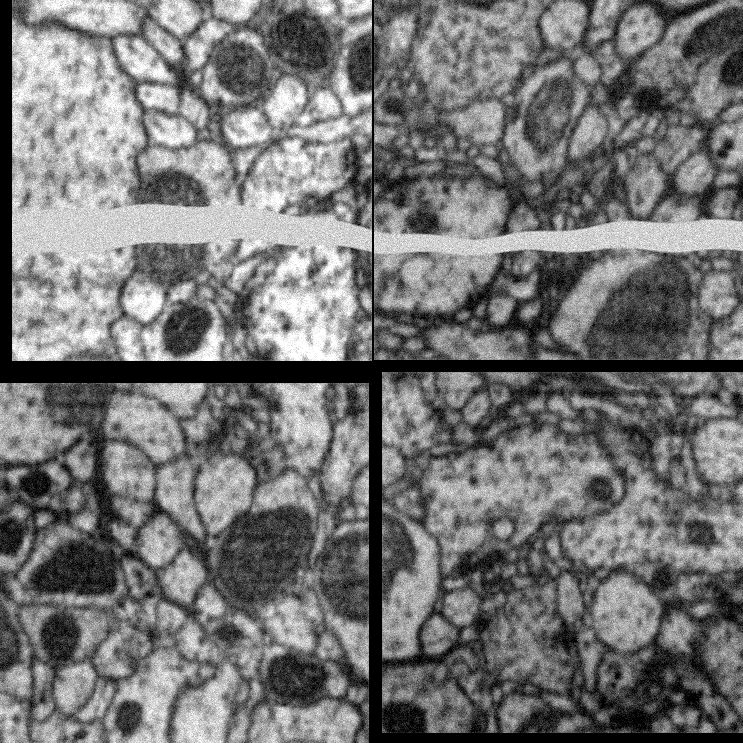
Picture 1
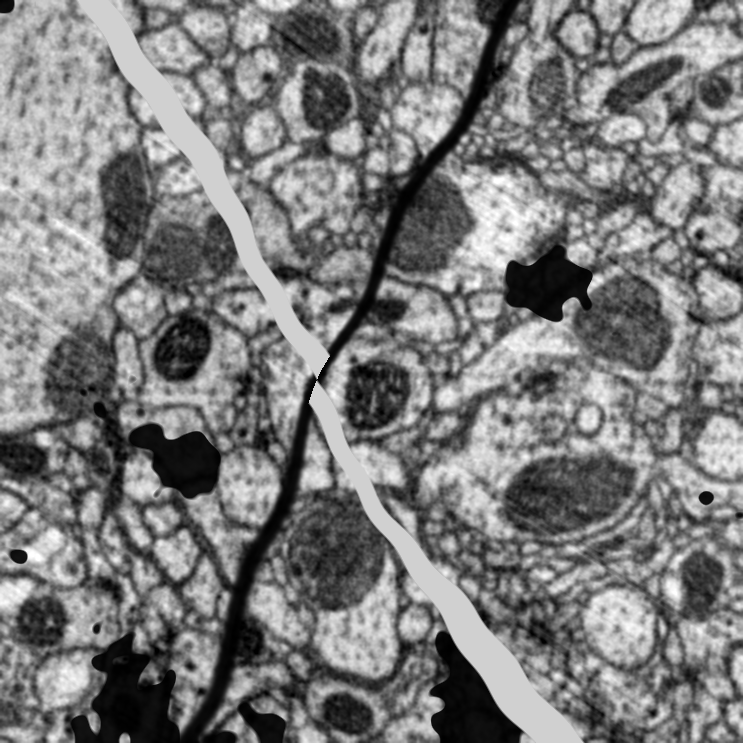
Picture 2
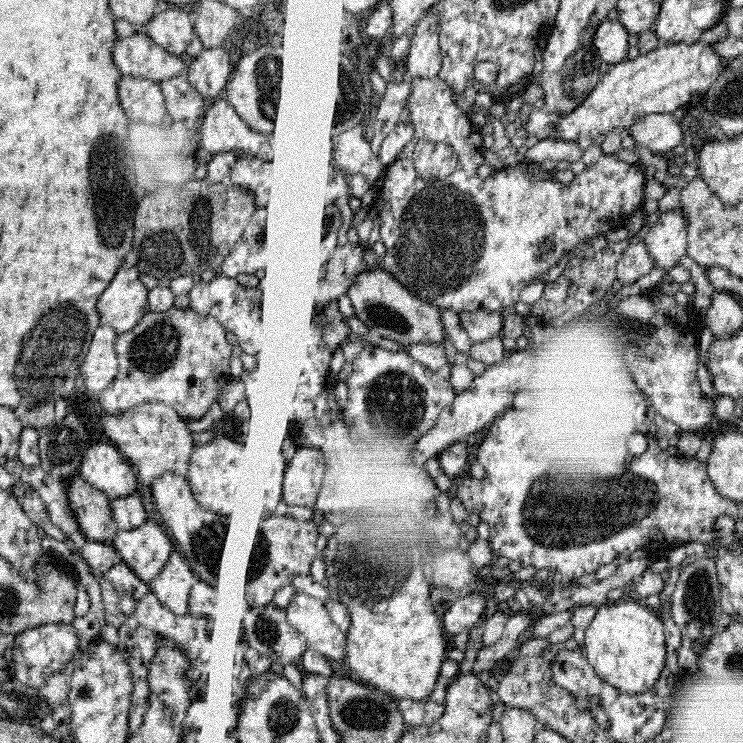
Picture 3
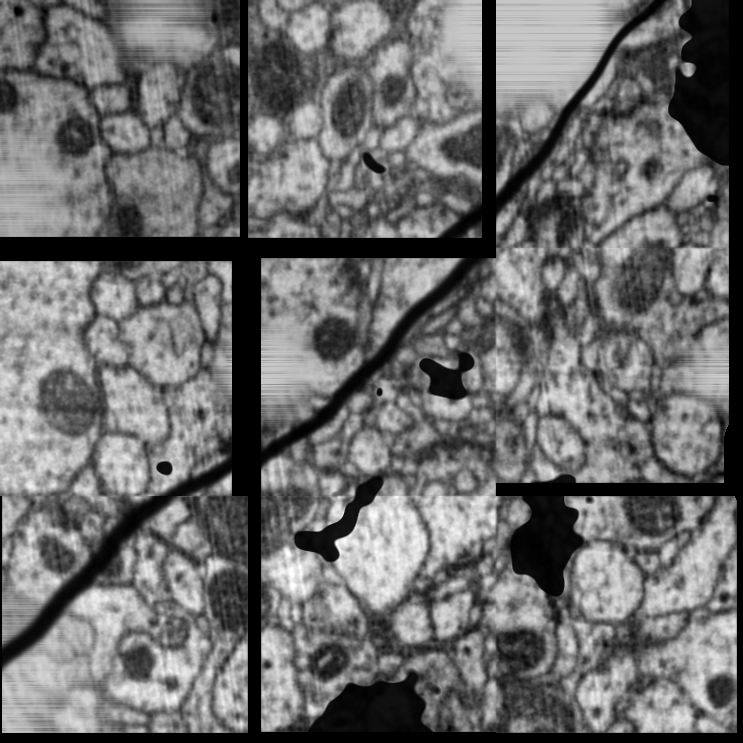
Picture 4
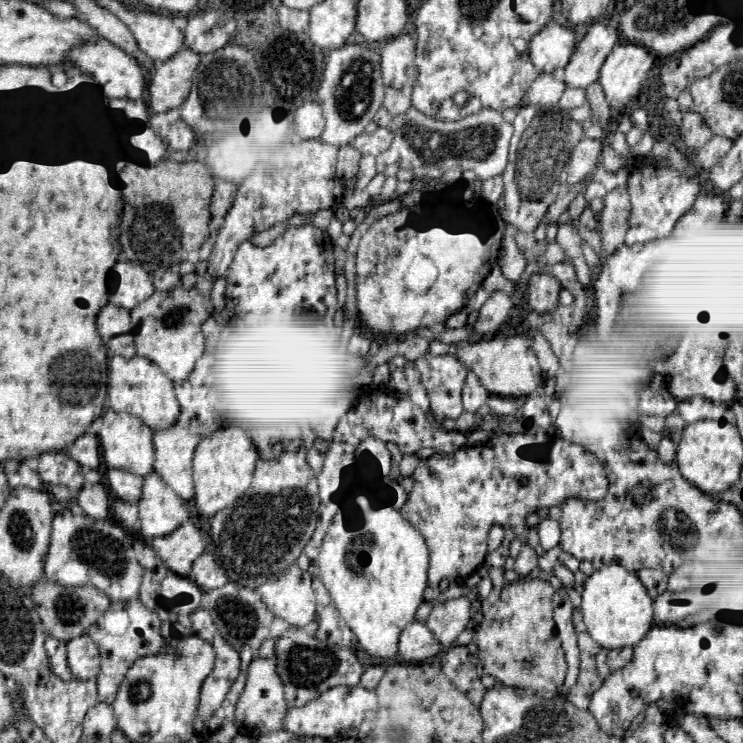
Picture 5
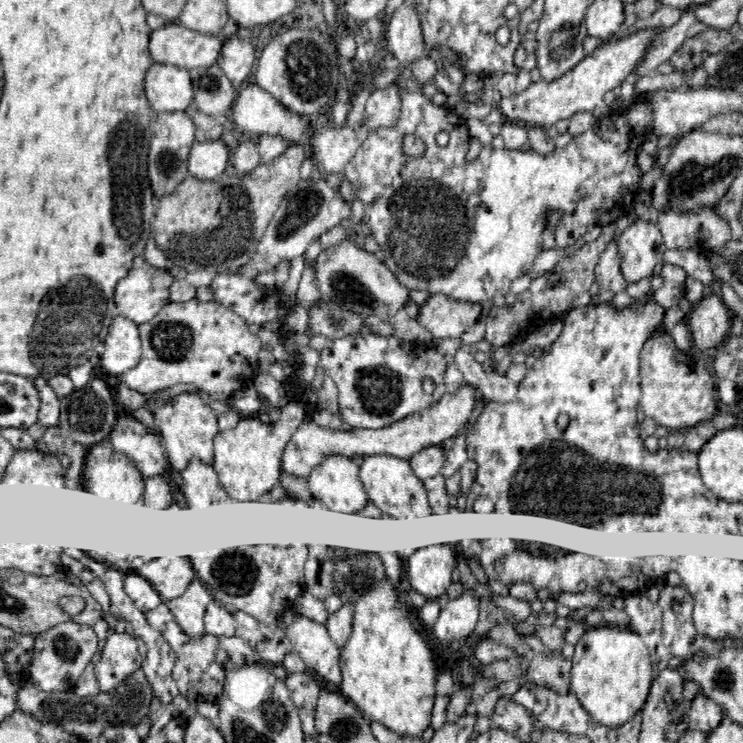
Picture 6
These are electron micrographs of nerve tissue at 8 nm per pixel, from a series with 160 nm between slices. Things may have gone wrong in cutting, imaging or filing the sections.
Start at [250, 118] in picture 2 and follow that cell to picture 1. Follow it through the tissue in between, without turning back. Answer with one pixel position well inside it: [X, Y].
[247, 126]

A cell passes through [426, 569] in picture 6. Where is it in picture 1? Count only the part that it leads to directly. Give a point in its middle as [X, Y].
[462, 607]

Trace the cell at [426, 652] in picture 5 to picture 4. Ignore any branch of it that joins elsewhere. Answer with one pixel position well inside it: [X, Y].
[410, 624]

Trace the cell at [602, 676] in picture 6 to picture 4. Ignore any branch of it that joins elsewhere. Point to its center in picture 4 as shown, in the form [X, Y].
[606, 586]

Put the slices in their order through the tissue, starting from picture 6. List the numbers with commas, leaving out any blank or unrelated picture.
6, 3, 2, 1, 5, 4

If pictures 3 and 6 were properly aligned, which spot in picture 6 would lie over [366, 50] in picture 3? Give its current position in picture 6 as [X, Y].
[341, 33]

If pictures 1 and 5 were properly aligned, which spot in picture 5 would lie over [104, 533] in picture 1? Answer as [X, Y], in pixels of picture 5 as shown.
[107, 514]

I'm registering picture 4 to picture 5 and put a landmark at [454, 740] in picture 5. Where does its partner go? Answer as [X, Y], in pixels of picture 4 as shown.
[463, 724]

